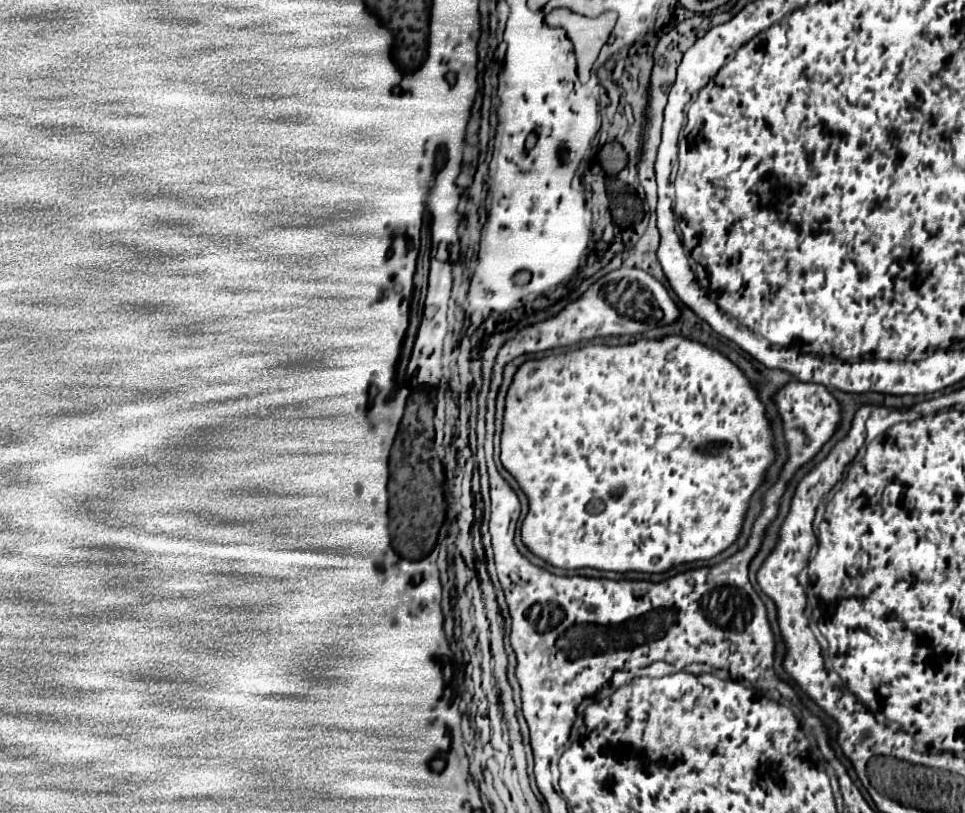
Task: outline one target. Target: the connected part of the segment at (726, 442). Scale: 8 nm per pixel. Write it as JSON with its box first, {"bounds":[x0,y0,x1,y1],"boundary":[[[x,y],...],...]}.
{"bounds":[500,336,773,572],"boundary":[[[683,336],[637,340],[629,346],[585,346],[581,350],[547,356],[541,360],[527,360],[517,370],[505,398],[500,449],[503,466],[513,474],[529,498],[529,514],[521,526],[521,536],[527,548],[559,568],[597,568],[607,572],[663,572],[683,562],[707,560],[719,554],[735,542],[749,496],[757,490],[765,468],[773,462],[771,430],[765,408],[745,374],[717,350]]]}

